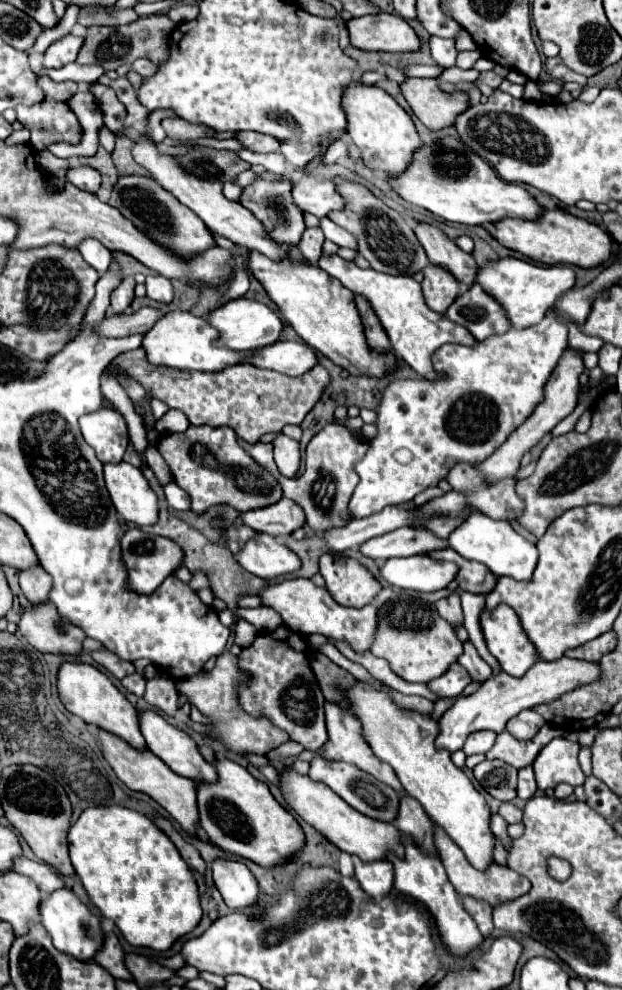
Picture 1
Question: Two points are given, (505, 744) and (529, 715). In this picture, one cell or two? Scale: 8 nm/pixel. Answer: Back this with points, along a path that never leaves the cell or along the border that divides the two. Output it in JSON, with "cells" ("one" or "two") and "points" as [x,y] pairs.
{"cells":"two","points":[[505,730],[518,740],[527,740],[532,739],[542,729],[542,726],[547,723]]}

